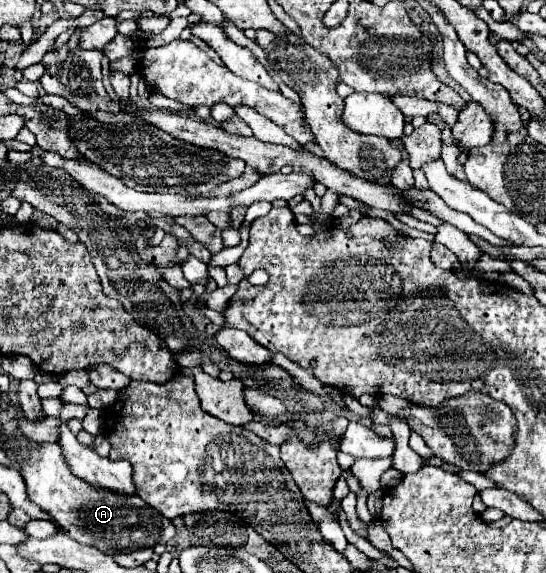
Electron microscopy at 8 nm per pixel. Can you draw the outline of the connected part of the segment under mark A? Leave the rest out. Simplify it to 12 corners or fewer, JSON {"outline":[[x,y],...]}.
{"outline":[[27,443],[29,499],[101,553],[173,539],[141,497],[75,477],[57,443]]}

